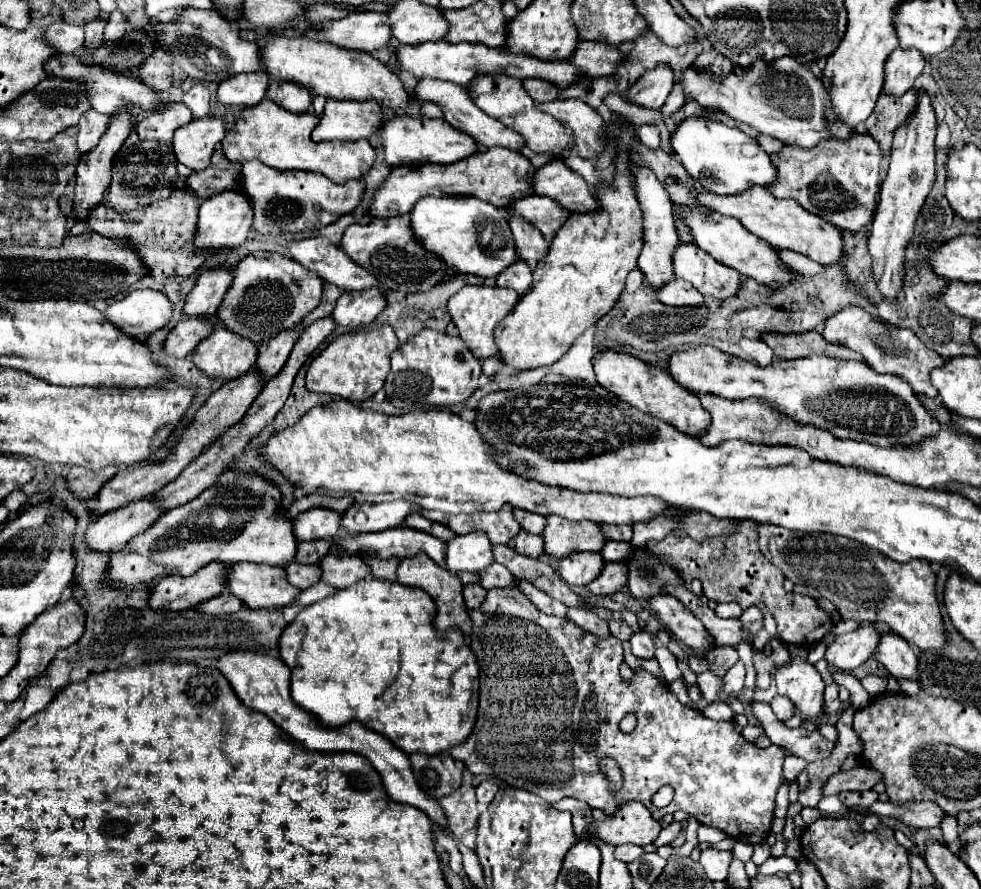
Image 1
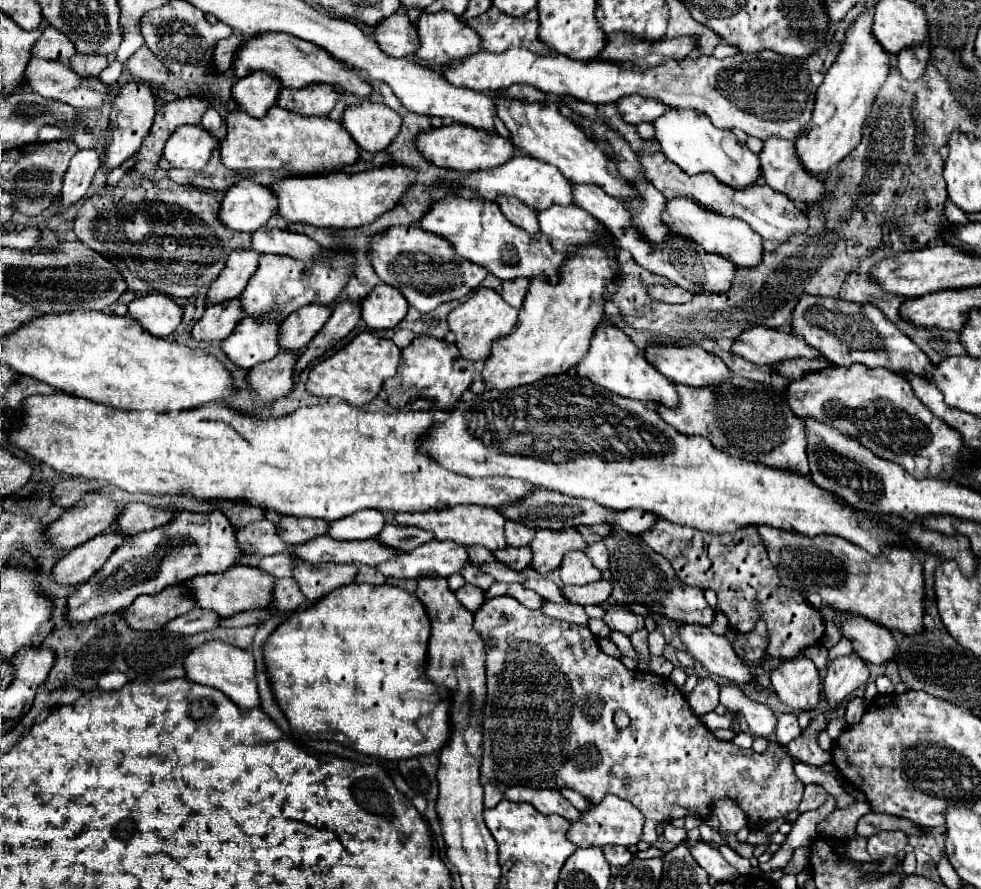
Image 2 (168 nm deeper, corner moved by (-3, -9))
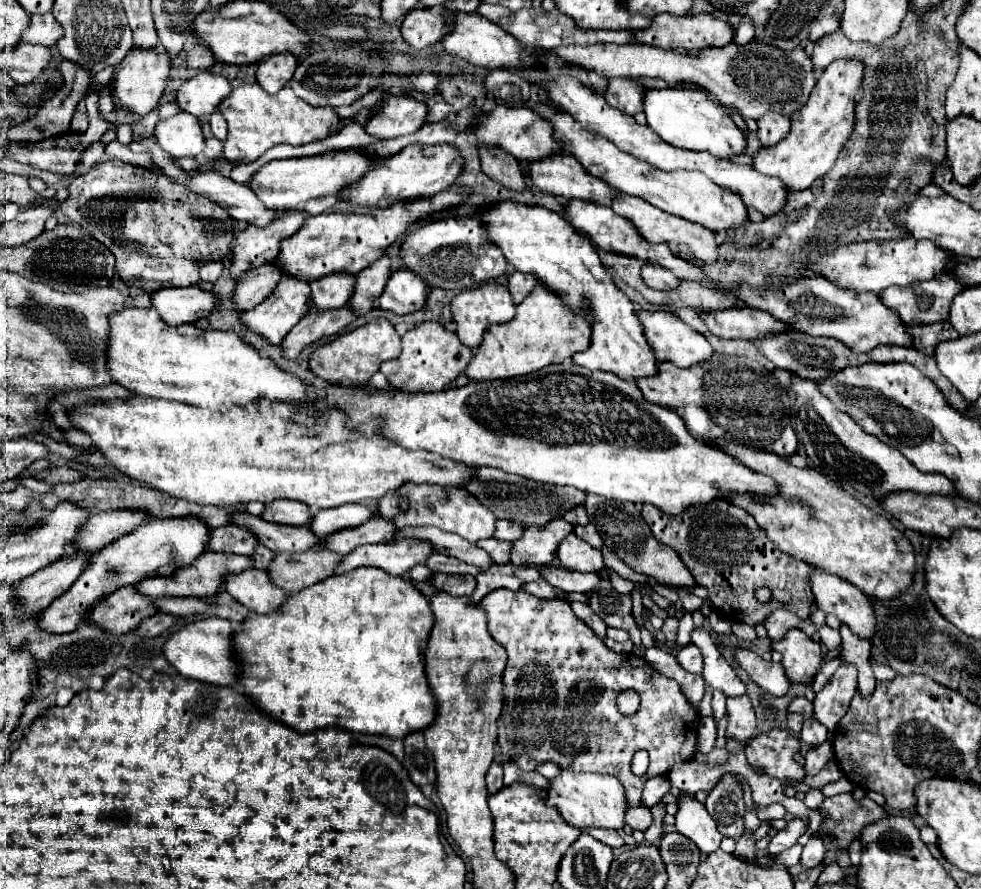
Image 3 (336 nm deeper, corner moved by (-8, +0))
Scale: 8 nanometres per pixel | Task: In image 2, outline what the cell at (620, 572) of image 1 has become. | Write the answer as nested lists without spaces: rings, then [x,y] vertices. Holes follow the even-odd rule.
[[[600,579],[596,583],[582,585],[582,587],[570,587],[570,585],[566,585],[562,589],[564,597],[568,599],[568,603],[578,603],[582,607],[606,603],[608,597],[610,597],[610,591],[612,591],[612,583],[604,581],[604,579]]]

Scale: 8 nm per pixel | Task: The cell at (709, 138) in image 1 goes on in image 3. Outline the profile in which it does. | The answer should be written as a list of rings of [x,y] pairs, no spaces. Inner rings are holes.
[[[685,88],[647,90],[645,114],[649,128],[655,130],[667,144],[675,148],[709,152],[715,158],[733,158],[745,154],[747,142],[743,132],[735,126],[725,108],[705,90],[685,90]]]

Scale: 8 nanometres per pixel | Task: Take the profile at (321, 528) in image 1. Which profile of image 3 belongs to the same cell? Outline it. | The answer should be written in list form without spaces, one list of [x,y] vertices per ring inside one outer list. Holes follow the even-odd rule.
[[[275,500],[265,506],[263,520],[287,526],[309,526],[311,524],[311,510],[303,506],[303,502],[289,502],[289,500]]]

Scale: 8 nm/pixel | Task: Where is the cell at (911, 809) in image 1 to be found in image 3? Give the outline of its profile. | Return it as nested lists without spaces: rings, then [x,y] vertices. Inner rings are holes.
[[[849,794],[825,798],[819,812],[827,814],[827,820],[821,824],[821,832],[831,832],[835,836],[833,842],[825,840],[825,866],[833,864],[837,850],[847,850],[847,846],[861,834],[863,826],[877,822],[879,818],[889,818],[885,808],[875,804],[871,798],[865,796],[861,802],[855,802]]]

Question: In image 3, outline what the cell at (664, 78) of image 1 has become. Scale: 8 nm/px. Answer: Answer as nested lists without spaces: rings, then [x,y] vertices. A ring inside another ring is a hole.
[[[611,78],[605,100],[613,108],[635,116],[637,112],[643,112],[643,92],[647,92],[647,86],[637,84],[635,80]]]

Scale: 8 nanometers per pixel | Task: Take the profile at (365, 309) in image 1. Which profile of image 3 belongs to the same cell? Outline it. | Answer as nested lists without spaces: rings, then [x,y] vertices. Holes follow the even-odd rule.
[[[409,270],[393,272],[383,294],[373,302],[375,308],[389,310],[397,316],[411,314],[425,304],[429,294],[429,286],[417,278],[417,274]]]

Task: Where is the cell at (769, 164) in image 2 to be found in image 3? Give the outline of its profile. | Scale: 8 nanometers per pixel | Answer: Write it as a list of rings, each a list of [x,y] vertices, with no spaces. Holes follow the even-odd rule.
[[[765,114],[763,118],[757,120],[757,124],[759,124],[757,136],[761,146],[775,146],[775,142],[779,142],[783,134],[787,134],[789,130],[789,116]]]

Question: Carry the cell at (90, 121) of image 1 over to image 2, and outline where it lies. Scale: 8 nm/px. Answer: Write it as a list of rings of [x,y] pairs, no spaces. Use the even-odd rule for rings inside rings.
[[[94,149],[88,151],[78,151],[72,161],[70,167],[64,175],[64,187],[62,193],[58,197],[58,213],[64,213],[70,205],[74,205],[76,201],[80,201],[90,183],[94,173],[100,169],[100,155]]]

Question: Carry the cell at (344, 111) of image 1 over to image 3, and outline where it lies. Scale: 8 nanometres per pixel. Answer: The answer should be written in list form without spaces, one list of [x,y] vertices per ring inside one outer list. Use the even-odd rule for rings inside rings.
[[[391,94],[367,118],[365,132],[377,140],[387,140],[403,134],[413,134],[425,122],[427,106],[405,94]]]

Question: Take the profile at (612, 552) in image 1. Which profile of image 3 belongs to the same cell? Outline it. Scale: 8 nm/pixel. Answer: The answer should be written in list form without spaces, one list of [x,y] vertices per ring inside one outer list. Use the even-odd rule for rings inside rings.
[[[587,524],[587,526],[575,526],[575,534],[579,536],[579,538],[583,538],[585,542],[589,542],[591,546],[595,546],[595,548],[603,548],[603,538],[601,538],[601,534],[597,532],[597,528],[593,526],[593,524]]]

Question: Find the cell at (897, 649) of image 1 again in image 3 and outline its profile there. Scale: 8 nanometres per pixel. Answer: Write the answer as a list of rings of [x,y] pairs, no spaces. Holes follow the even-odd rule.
[[[811,568],[811,588],[819,610],[825,614],[835,614],[843,624],[853,630],[863,640],[875,636],[877,618],[871,600],[843,578],[827,574],[823,570]]]

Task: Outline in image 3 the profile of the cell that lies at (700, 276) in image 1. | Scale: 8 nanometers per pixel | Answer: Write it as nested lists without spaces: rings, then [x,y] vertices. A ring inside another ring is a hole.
[[[619,194],[611,202],[611,210],[615,210],[619,216],[631,220],[633,226],[639,230],[639,234],[643,238],[647,238],[647,242],[653,242],[653,244],[663,244],[665,242],[665,244],[669,244],[671,252],[677,258],[683,258],[687,262],[695,262],[697,266],[715,264],[719,260],[719,240],[717,240],[715,232],[711,232],[703,226],[697,226],[693,222],[685,222],[679,216],[671,216],[667,212],[661,212],[659,208],[651,206],[649,202],[643,202],[643,198]]]

